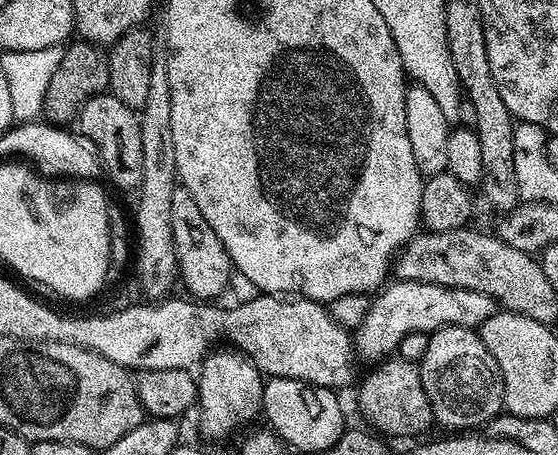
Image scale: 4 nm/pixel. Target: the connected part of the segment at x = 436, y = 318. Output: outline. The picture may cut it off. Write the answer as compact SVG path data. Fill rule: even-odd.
M391 281L372 298L365 321L354 328L353 342L356 352L371 361L379 361L398 352L401 341L414 331L432 332L441 327L469 327L478 329L493 317L497 304L493 297L477 293L477 289L442 287L436 283L408 283Z

